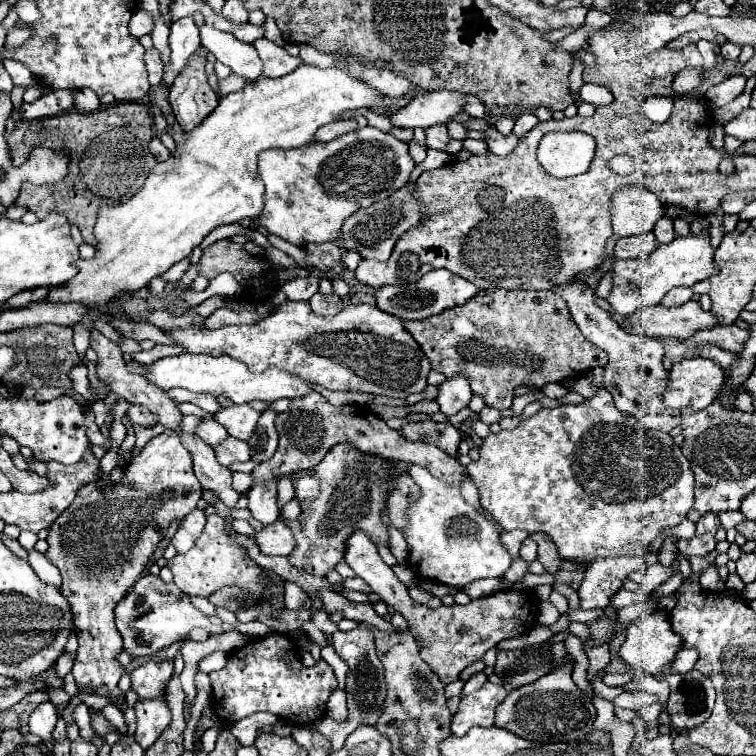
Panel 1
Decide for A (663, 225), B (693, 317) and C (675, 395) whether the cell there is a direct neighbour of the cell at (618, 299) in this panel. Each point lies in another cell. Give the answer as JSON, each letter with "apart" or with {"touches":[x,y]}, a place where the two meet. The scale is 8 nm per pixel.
{"A":{"touches":[668,242]},"B":{"touches":[645,306]},"C":"apart"}

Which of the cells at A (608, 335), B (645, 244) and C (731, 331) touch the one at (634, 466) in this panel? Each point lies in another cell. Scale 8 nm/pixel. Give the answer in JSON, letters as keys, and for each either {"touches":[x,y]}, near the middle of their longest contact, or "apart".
{"A":{"touches":[616,406]},"B":"apart","C":"apart"}

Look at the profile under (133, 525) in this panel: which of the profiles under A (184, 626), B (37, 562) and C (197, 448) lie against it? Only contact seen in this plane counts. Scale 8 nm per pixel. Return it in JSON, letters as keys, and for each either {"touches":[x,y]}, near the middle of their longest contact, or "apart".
{"A":{"touches":[114,609]},"B":{"touches":[55,567]},"C":{"touches":[191,462]}}

